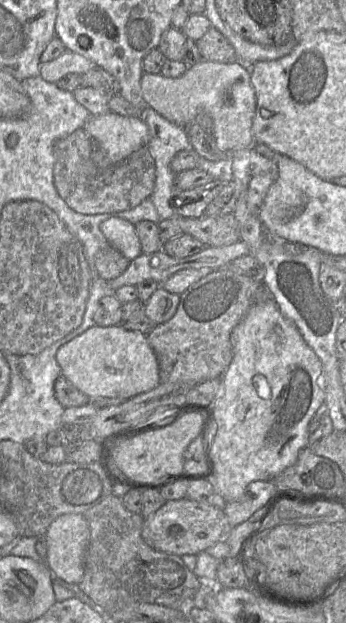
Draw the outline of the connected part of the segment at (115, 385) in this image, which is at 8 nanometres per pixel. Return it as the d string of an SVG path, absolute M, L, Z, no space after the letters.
M119 325L88 328L58 349L56 361L62 374L91 400L127 400L153 390L161 383L158 360L147 336Z

